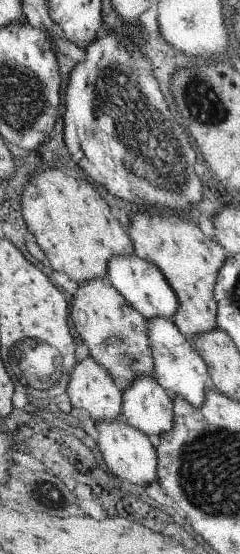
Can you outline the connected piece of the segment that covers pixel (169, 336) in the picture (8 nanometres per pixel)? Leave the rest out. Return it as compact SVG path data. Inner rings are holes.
M152 317L145 319L145 331L153 360L152 376L168 395L180 395L193 407L199 407L205 392L212 389L211 380L202 357L171 321L170 318Z

